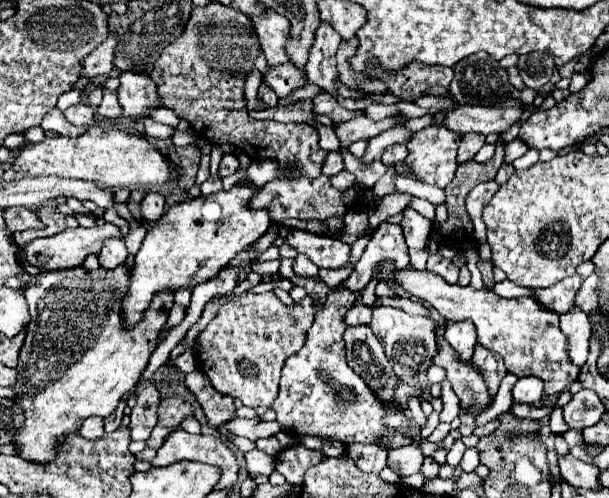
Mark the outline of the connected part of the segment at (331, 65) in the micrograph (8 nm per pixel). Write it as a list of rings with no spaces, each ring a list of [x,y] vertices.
[[[323,21],[315,31],[309,61],[305,65],[309,81],[323,87],[331,95],[335,95],[335,79],[339,75],[335,67],[335,51],[341,41],[341,35],[337,35],[337,31],[327,21]]]

